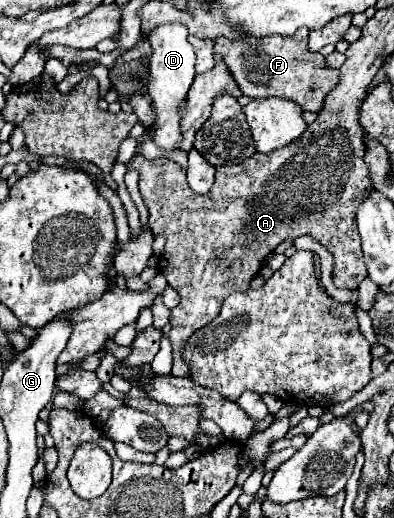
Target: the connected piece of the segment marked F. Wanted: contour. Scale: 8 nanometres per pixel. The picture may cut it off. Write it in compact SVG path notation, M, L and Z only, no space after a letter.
M298 28L292 36L266 36L266 38L254 38L254 36L240 36L236 40L224 40L224 36L216 38L216 52L224 56L224 62L228 70L232 72L238 88L248 98L286 98L302 106L306 112L320 112L326 94L338 84L338 70L326 68L324 56L320 52L308 50L308 28Z

